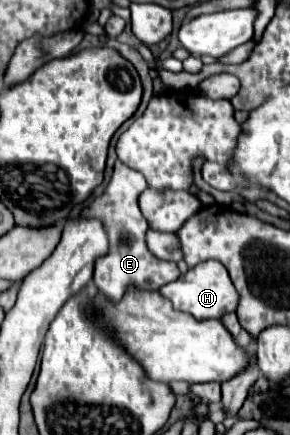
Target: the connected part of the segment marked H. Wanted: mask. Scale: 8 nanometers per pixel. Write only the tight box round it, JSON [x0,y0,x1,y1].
[159,261,237,319]

